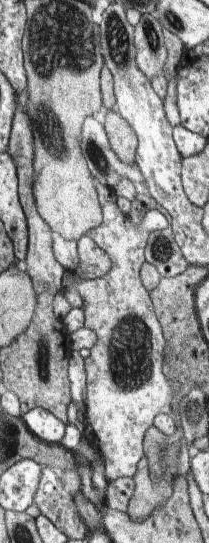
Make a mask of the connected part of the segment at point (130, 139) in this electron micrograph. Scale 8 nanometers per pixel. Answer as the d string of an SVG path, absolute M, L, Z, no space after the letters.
M108 107L103 126L114 153L124 163L133 164L137 150L137 135L132 126L114 107Z

